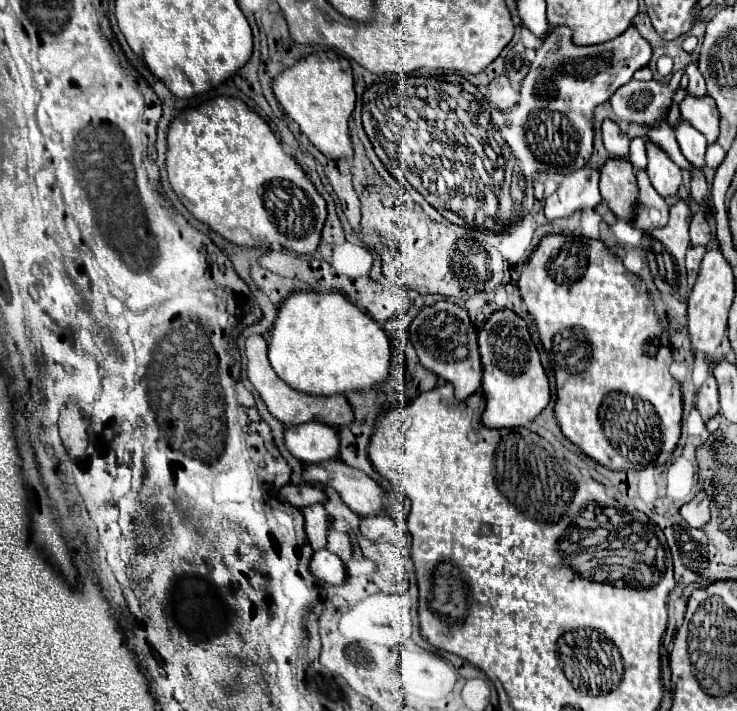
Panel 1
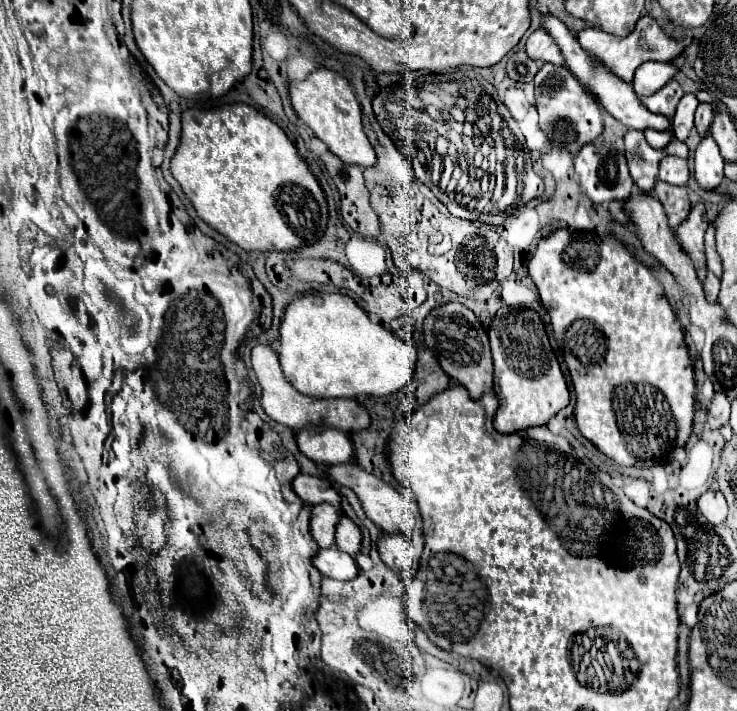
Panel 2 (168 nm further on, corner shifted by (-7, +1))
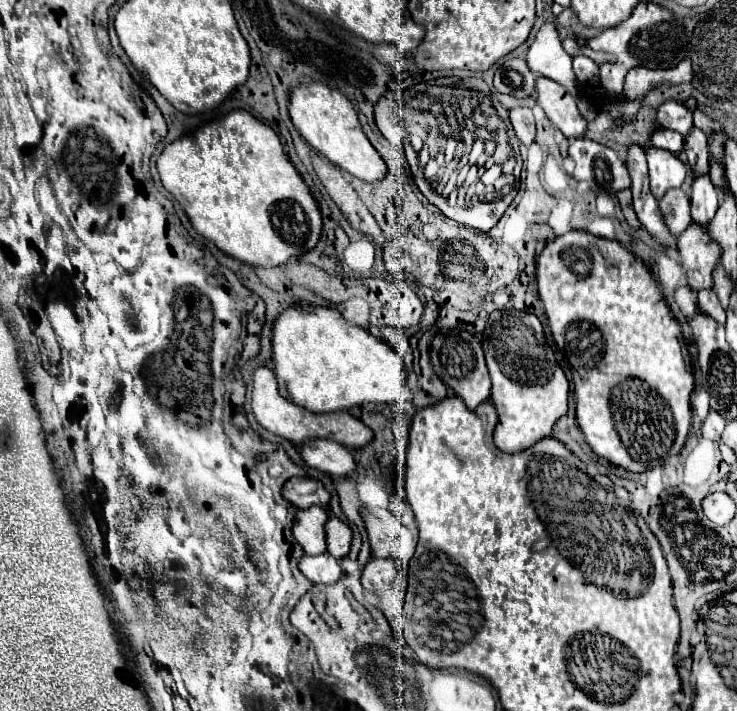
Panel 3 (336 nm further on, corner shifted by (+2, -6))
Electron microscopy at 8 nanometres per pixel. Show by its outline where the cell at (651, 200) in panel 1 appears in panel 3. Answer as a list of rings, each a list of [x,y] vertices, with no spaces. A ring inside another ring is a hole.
[[[671,189],[667,195],[659,201],[661,213],[665,217],[665,223],[669,231],[679,237],[689,225],[691,225],[691,215],[689,215],[689,195],[683,189]]]

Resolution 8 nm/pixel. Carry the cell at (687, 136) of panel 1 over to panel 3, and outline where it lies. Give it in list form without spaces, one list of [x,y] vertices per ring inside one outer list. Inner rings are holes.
[[[709,175],[697,177],[691,187],[691,219],[693,219],[693,223],[707,227],[707,223],[711,223],[711,219],[715,217],[717,207],[719,207],[719,197],[717,197],[717,189],[711,183]]]

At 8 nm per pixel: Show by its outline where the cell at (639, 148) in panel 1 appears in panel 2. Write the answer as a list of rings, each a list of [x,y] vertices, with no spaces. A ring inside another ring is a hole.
[[[646,130],[644,132],[648,144],[652,144],[652,148],[660,150],[660,148],[666,148],[668,142],[672,140],[672,132],[656,132],[656,130]]]

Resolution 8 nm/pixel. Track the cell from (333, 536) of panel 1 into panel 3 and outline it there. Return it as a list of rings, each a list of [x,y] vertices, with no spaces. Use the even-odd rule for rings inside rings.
[[[329,517],[325,533],[327,533],[327,551],[333,557],[343,559],[351,547],[351,529],[341,519]]]

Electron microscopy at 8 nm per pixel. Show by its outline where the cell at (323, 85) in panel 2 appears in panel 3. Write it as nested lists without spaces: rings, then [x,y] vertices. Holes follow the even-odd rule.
[[[309,83],[305,87],[293,89],[289,101],[289,115],[301,137],[343,171],[363,181],[379,181],[385,177],[387,167],[381,155],[375,151],[367,135],[363,133],[361,123],[357,119],[357,111],[353,109],[351,101],[337,89],[327,87],[323,83]]]

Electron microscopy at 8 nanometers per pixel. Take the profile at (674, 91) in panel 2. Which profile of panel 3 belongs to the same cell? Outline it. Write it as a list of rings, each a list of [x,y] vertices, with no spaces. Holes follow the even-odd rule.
[[[669,99],[665,101],[659,111],[657,111],[657,121],[663,129],[673,129],[679,131],[681,135],[689,135],[691,127],[693,127],[693,115],[687,107],[683,107],[679,101]]]

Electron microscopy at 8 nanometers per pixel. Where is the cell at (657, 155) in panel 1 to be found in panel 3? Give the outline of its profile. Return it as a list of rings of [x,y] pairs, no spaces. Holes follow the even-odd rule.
[[[649,147],[645,151],[649,163],[649,179],[651,179],[651,193],[661,199],[669,189],[681,187],[685,181],[685,165],[667,149]]]

